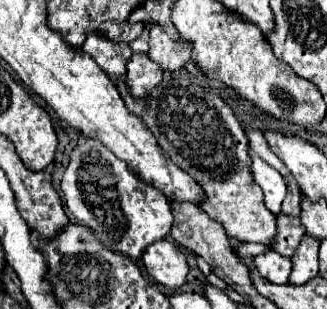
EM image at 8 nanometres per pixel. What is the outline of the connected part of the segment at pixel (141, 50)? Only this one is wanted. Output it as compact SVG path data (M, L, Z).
M145 26L145 30L141 32L141 36L135 40L135 42L131 42L129 46L131 46L131 50L135 52L135 54L145 54L147 52L147 40L149 40L149 28Z

